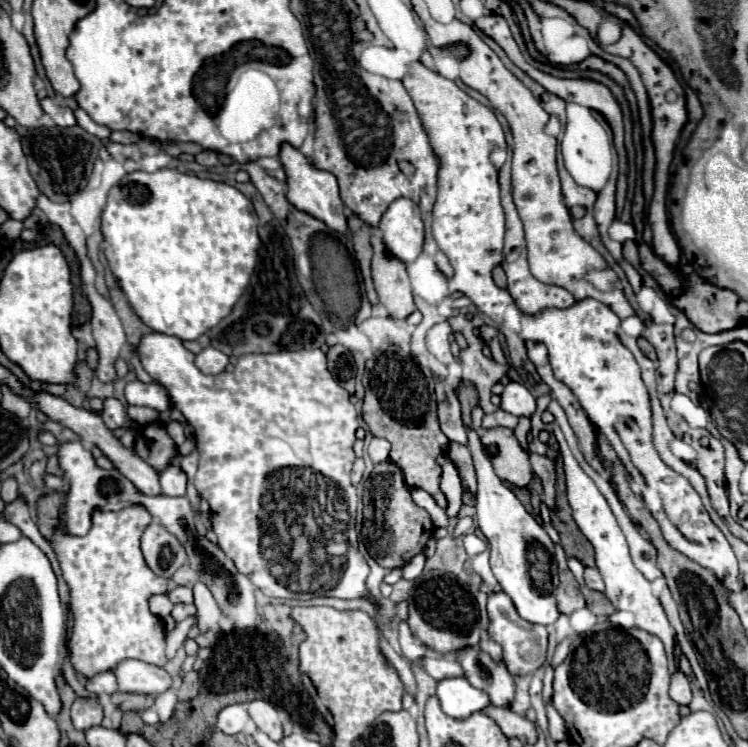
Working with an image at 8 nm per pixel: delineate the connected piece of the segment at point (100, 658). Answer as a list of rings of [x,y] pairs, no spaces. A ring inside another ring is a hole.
[[[128,507],[122,511],[94,511],[92,527],[84,537],[68,537],[60,531],[54,533],[52,549],[58,555],[64,579],[70,587],[70,607],[74,613],[74,629],[70,639],[72,663],[78,675],[96,675],[110,671],[122,659],[140,659],[150,665],[164,667],[166,663],[166,635],[162,619],[148,609],[148,597],[168,591],[168,579],[158,577],[144,561],[140,551],[140,535],[152,523],[152,515],[144,507]]]

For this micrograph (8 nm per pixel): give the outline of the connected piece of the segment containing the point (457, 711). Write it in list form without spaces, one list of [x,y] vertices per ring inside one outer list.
[[[464,677],[440,679],[436,685],[436,697],[446,715],[464,719],[488,705],[488,695],[472,687]]]

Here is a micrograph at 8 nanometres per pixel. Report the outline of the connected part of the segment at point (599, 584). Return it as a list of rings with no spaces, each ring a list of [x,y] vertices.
[[[586,567],[584,571],[584,577],[586,577],[586,585],[594,591],[604,591],[604,581],[602,581],[602,575],[598,569],[594,567]]]

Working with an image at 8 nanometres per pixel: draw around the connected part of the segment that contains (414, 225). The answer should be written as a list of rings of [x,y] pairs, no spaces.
[[[400,197],[398,201],[392,201],[388,211],[382,215],[380,229],[384,231],[386,247],[400,261],[410,263],[422,251],[424,223],[418,207],[410,199]]]

